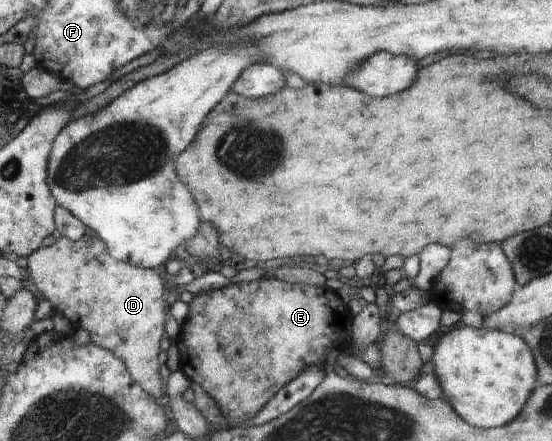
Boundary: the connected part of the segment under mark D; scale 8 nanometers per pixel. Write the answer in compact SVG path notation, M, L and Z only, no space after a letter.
M95 232L85 235L80 241L61 237L51 246L42 246L28 257L26 277L41 297L52 303L54 313L63 314L72 322L73 329L83 328L90 333L95 344L105 347L122 357L130 368L134 379L154 397L161 397L164 385L159 378L159 344L163 338L163 324L168 314L163 306L163 284L154 269L116 259L110 246Z

